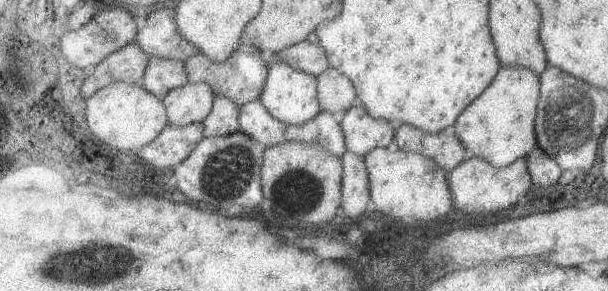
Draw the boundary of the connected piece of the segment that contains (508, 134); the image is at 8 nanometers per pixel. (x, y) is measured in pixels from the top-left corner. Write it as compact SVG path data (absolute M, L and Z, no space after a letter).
M500 67L487 89L460 115L452 132L465 144L470 155L488 160L497 169L508 166L536 146L534 121L539 91L539 75L529 68Z

